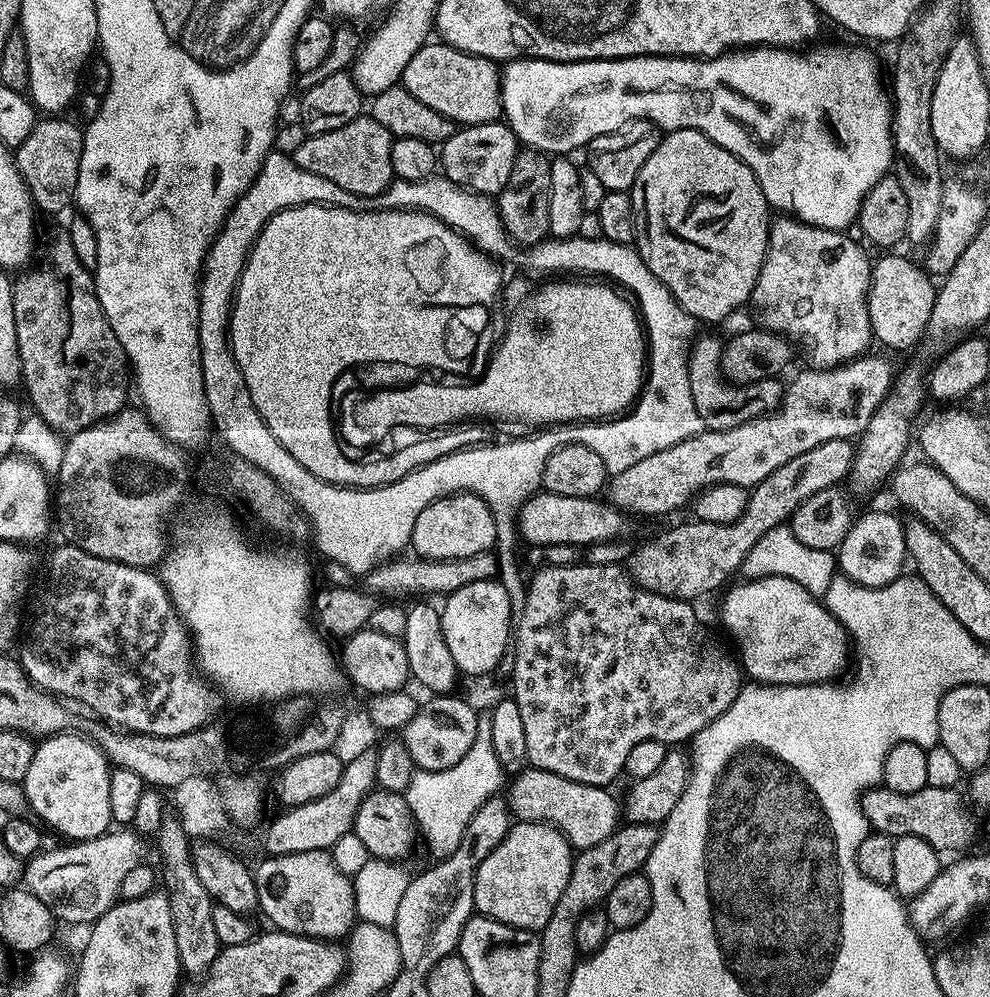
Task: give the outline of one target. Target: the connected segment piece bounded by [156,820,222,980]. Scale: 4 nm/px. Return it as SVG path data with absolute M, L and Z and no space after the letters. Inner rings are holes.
M174 820L165 823L157 831L156 838L164 862L162 882L163 885L165 882L165 889L169 893L171 921L174 922L174 936L178 945L181 971L187 977L190 975L198 980L211 971L222 947L214 929L212 910L214 901L197 876L194 854L192 847L190 848L191 839L179 823Z

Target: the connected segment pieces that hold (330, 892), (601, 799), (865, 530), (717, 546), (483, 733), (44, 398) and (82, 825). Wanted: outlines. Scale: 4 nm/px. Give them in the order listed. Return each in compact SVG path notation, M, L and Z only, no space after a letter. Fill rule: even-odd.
M306 850L298 854L268 856L260 865L255 865L254 879L258 886L259 911L264 912L273 929L295 936L313 936L316 940L335 941L340 938L336 936L347 937L357 923L352 880L338 870L338 866L332 861L331 851Z
M525 767L515 777L508 801L512 815L517 821L539 820L541 824L554 826L572 845L573 849L583 850L606 842L622 824L622 808L616 805L607 787L599 788L593 784L574 782L554 774L550 770ZM621 816L621 820L620 820Z
M868 512L862 517L859 515L853 521L846 538L840 543L839 571L855 584L861 584L867 588L881 588L894 582L905 571L904 560L906 564L908 556L904 529L905 525L900 524L899 518L891 516L888 512Z
M831 440L814 446L814 450L806 450L806 454L798 454L798 458L790 458L786 466L778 466L774 474L749 491L746 510L737 520L719 524L693 519L692 524L680 524L662 533L657 540L642 545L633 554L632 561L631 556L627 561L627 571L640 587L674 600L696 602L699 596L719 593L733 579L731 576L743 569L746 554L754 550L762 534L791 521L806 498L818 494L818 490L837 487L840 479L851 473L856 451L852 440Z
M487 718L479 721L474 738L474 746L462 754L462 762L454 762L446 770L426 772L417 770L406 793L408 809L422 840L428 843L433 857L448 856L462 842L470 818L488 801L501 791L500 783L506 779L506 773L500 767L498 754L494 754L494 742L490 742L490 722Z
M60 230L48 240L48 245L35 257L33 272L21 271L20 277L12 280L14 302L14 330L20 355L22 385L28 391L31 411L42 417L44 423L61 434L81 432L99 420L106 420L129 403L130 365L118 334L110 330L110 322L98 302L93 273L78 262L74 254L74 242L67 231Z
M71 730L57 732L45 736L39 741L34 750L34 758L30 762L30 770L26 770L26 778L22 781L24 793L28 799L28 807L31 815L41 825L53 828L58 835L64 836L69 841L93 840L109 831L113 823L110 814L110 763L100 753L96 744L91 744L84 736L75 736Z

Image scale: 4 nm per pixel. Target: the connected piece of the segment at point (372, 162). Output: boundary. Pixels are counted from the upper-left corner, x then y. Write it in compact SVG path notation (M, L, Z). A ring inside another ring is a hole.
M362 114L354 118L354 122L346 122L346 126L338 126L338 130L305 135L302 146L290 155L295 164L302 166L302 170L330 178L330 182L342 186L342 190L350 190L350 194L378 196L387 191L394 179L390 162L393 139L382 122L375 120L371 114Z

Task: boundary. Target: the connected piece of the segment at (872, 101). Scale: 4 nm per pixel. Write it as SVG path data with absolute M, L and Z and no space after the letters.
M752 48L749 49L747 55L744 52L736 52L733 54L726 54L722 57L713 58L685 58L682 56L631 56L625 60L577 60L571 64L561 64L554 60L537 60L535 58L521 58L519 60L510 60L503 65L502 75L500 78L500 102L502 105L502 116L506 121L512 133L515 134L517 141L521 145L527 146L529 149L545 154L572 154L575 148L580 150L587 149L588 144L594 138L598 138L602 134L610 134L614 130L623 128L624 125L631 122L631 120L653 120L657 126L662 130L668 132L677 132L685 128L686 130L698 130L702 134L706 134L706 138L710 138L714 142L718 142L718 146L722 146L726 150L730 150L730 154L737 156L742 162L746 162L746 166L750 166L750 170L754 170L754 174L758 178L758 186L762 186L762 194L766 198L769 209L775 210L777 213L791 214L795 219L803 222L803 224L812 224L816 228L831 228L833 230L847 229L848 220L855 221L860 215L860 207L866 198L866 194L874 187L875 184L889 175L890 169L894 164L894 149L892 147L892 113L894 111L893 105L890 103L889 93L880 85L880 74L876 70L873 58L866 52L816 52L813 56L798 56L800 55L794 50L783 49L769 49L769 48Z

